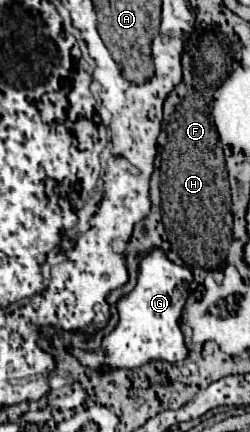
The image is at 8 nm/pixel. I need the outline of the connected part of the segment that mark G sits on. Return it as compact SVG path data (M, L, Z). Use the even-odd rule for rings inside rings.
M152 249L140 263L136 289L118 301L120 321L116 329L110 335L106 335L102 351L86 353L80 349L72 349L72 353L78 357L82 365L88 365L94 371L100 371L102 363L106 363L110 369L118 367L132 369L154 359L162 359L168 363L182 361L186 357L186 347L182 331L178 327L178 317L188 299L190 281L192 281L190 269L174 265L162 251Z

